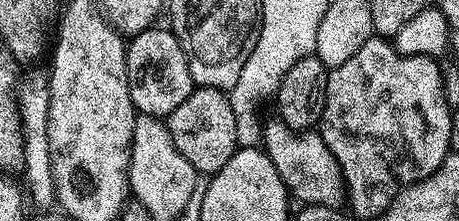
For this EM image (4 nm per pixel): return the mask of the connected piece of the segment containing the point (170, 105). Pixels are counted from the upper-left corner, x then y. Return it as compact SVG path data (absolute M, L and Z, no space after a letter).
M160 27L147 28L127 41L126 70L130 98L137 113L167 118L171 112L178 110L178 106L182 106L182 102L186 102L186 98L190 98L194 85L178 38L167 27Z

